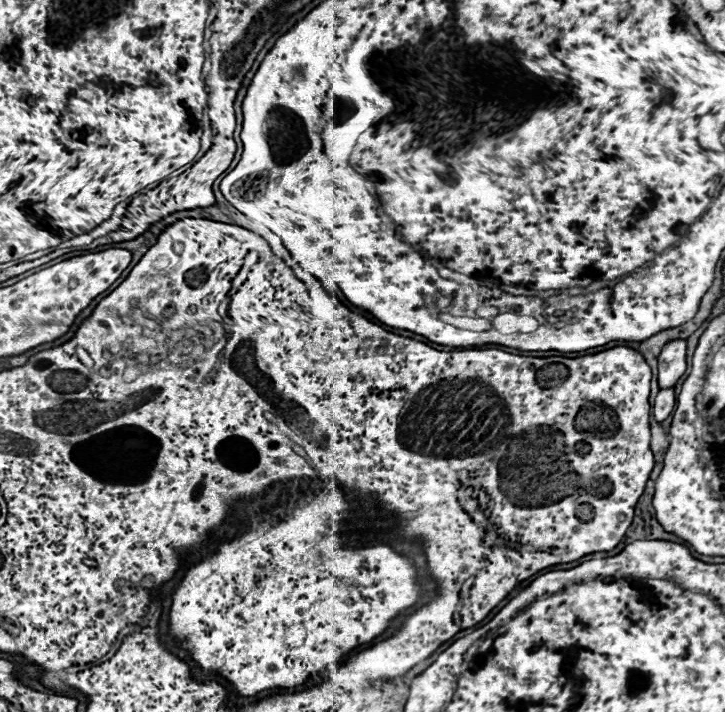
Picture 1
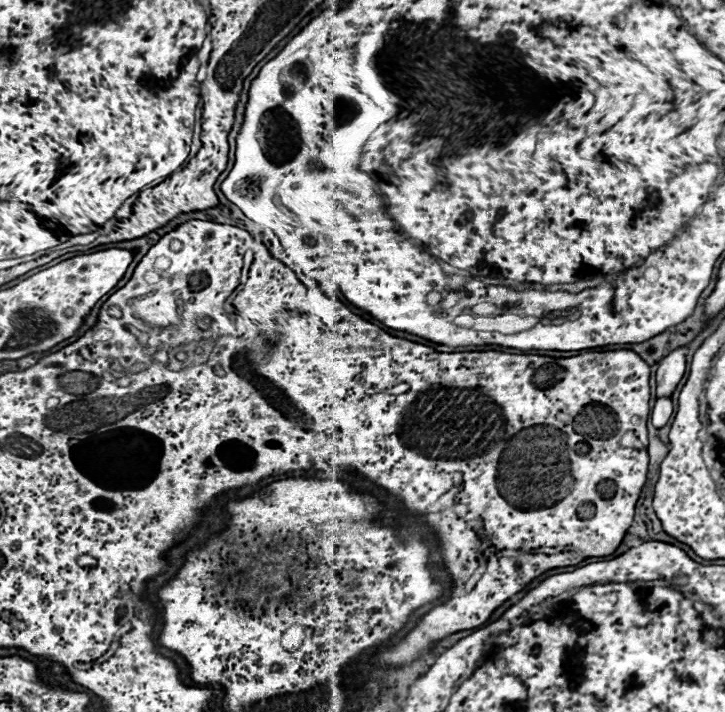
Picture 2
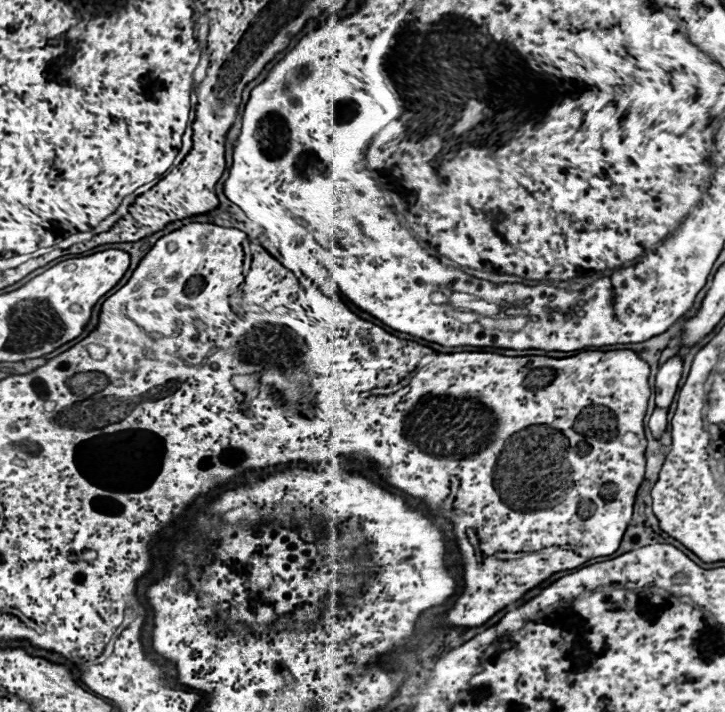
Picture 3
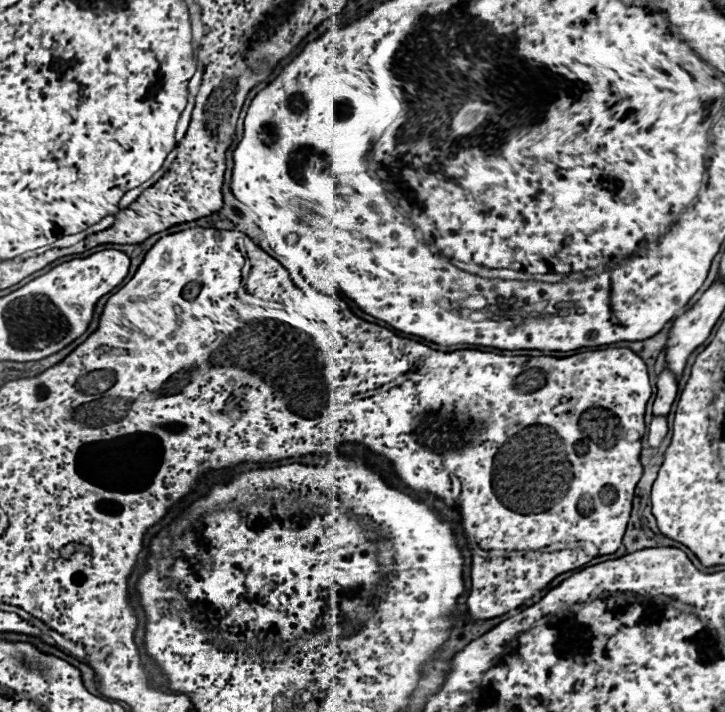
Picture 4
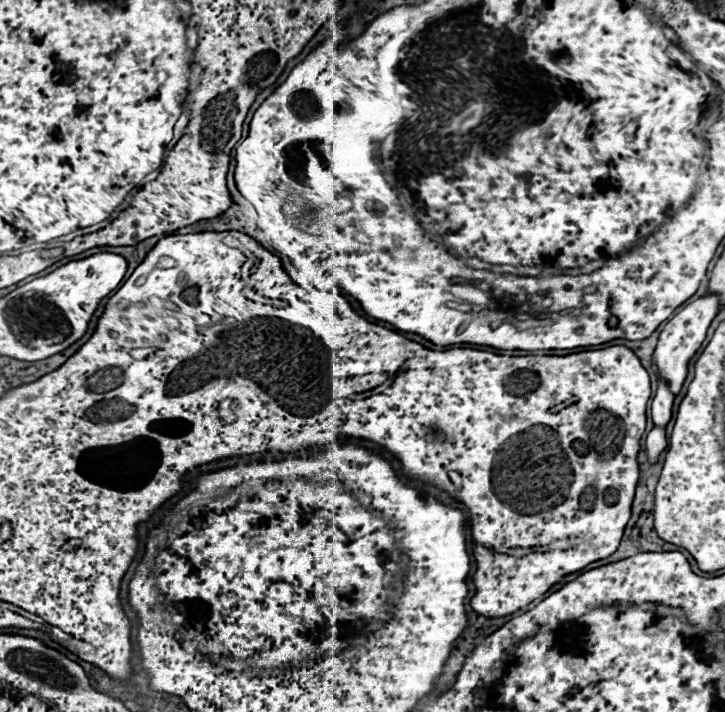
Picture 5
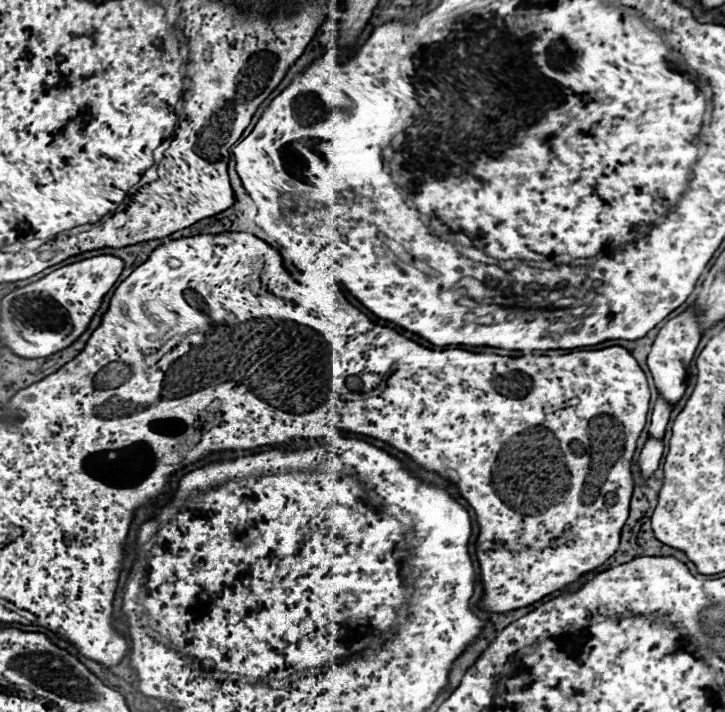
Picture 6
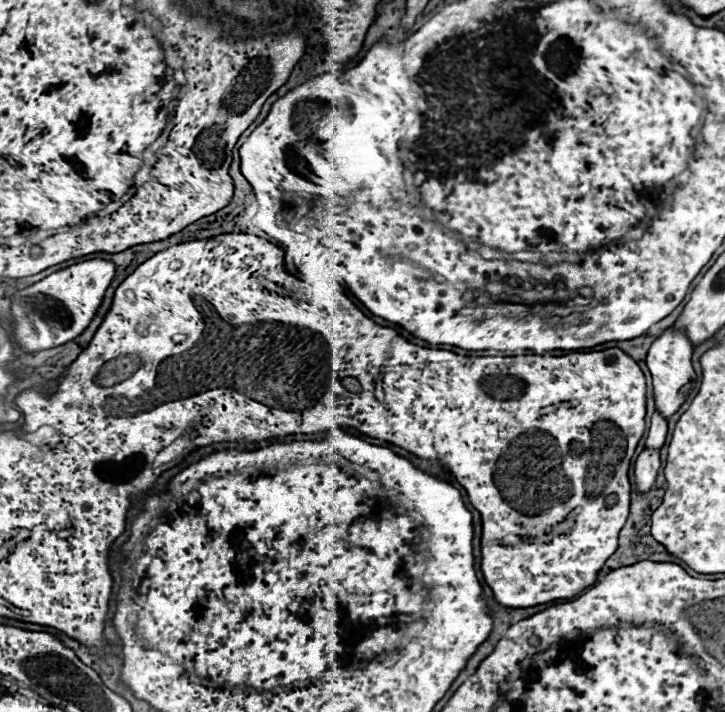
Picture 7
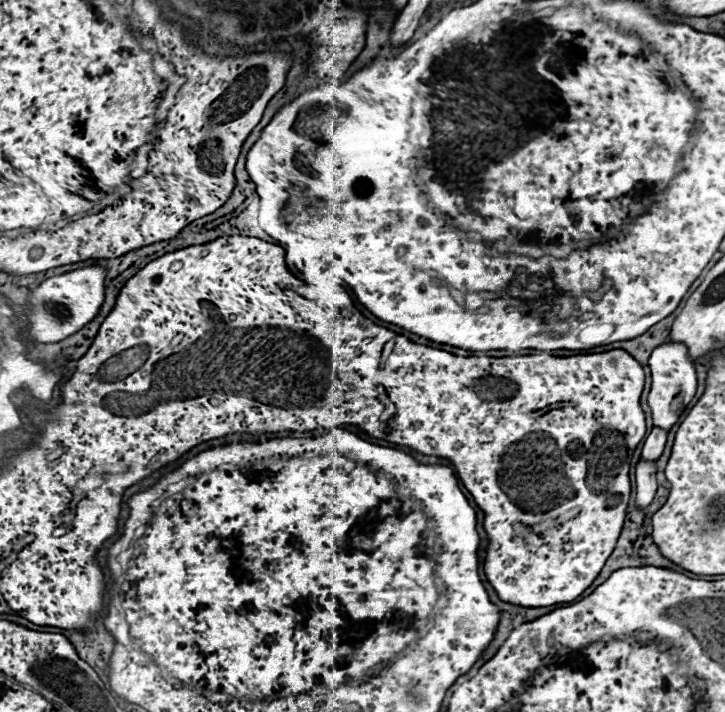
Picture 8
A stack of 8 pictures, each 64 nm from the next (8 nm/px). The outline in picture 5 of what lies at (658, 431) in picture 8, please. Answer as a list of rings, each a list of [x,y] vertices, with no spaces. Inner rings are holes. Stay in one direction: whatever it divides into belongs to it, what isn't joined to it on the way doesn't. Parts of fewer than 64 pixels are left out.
[[[660,382],[658,390],[656,390],[656,396],[652,400],[652,420],[654,420],[654,424],[666,426],[670,422],[672,402],[674,402],[674,394],[670,392],[668,382]]]

